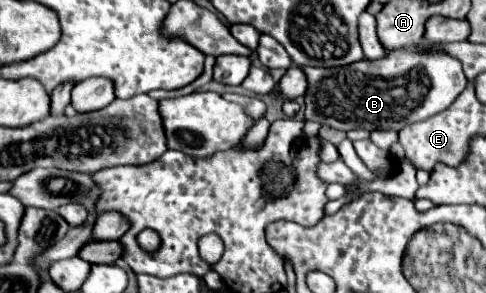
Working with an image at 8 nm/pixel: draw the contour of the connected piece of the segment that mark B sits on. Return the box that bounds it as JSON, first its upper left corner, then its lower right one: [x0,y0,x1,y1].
[304,49,466,129]

